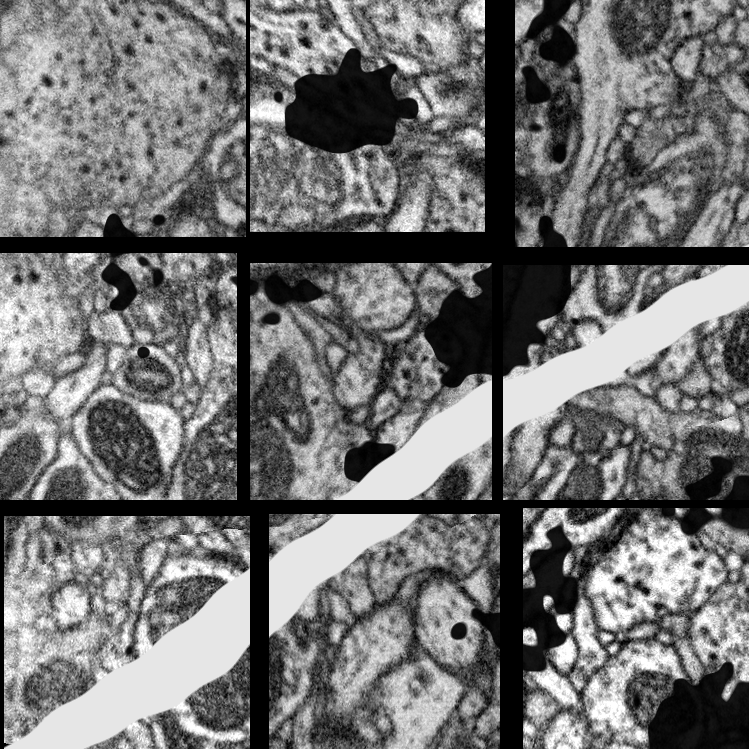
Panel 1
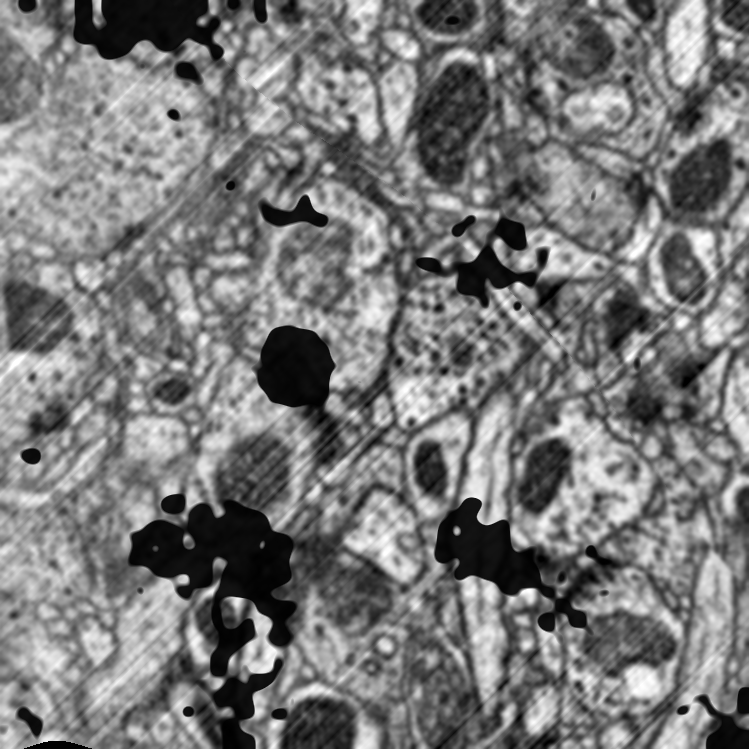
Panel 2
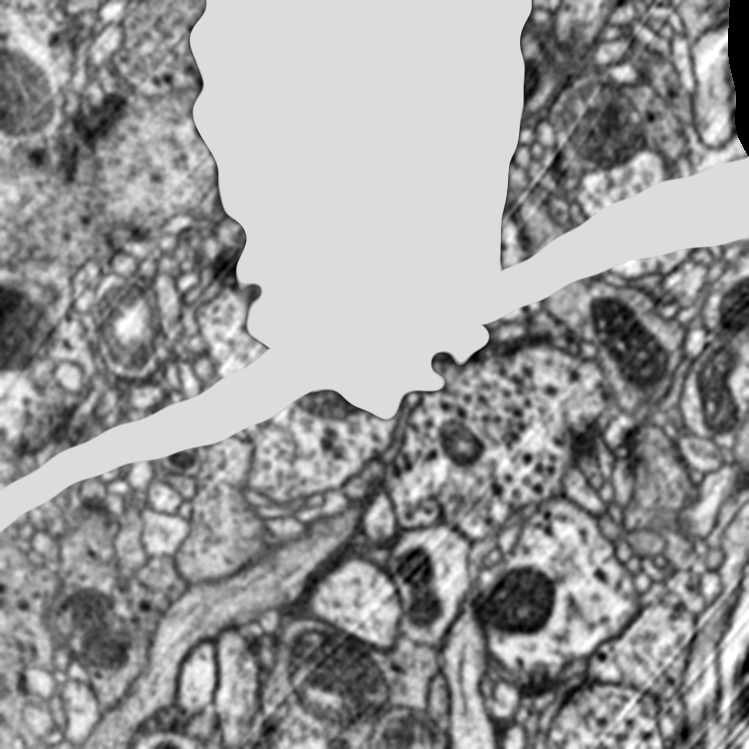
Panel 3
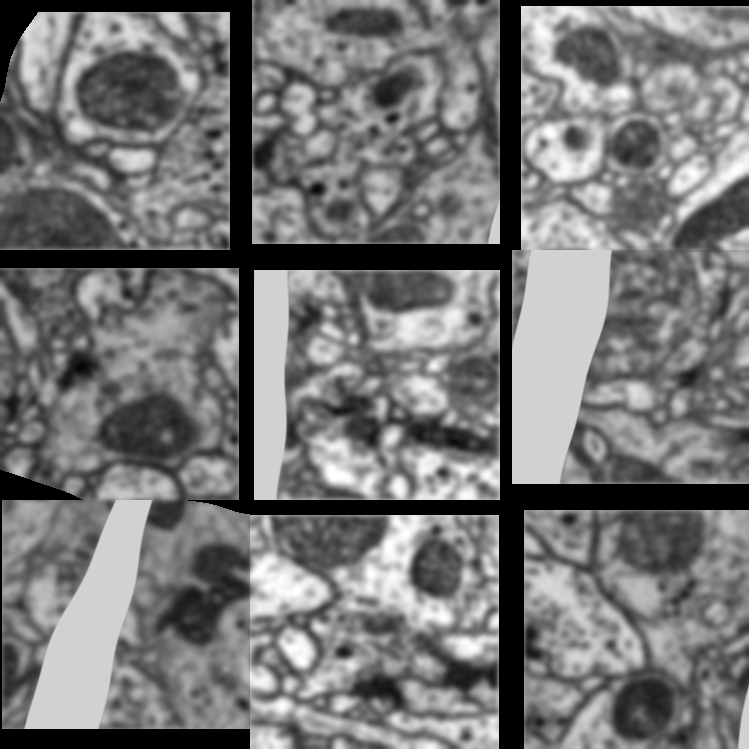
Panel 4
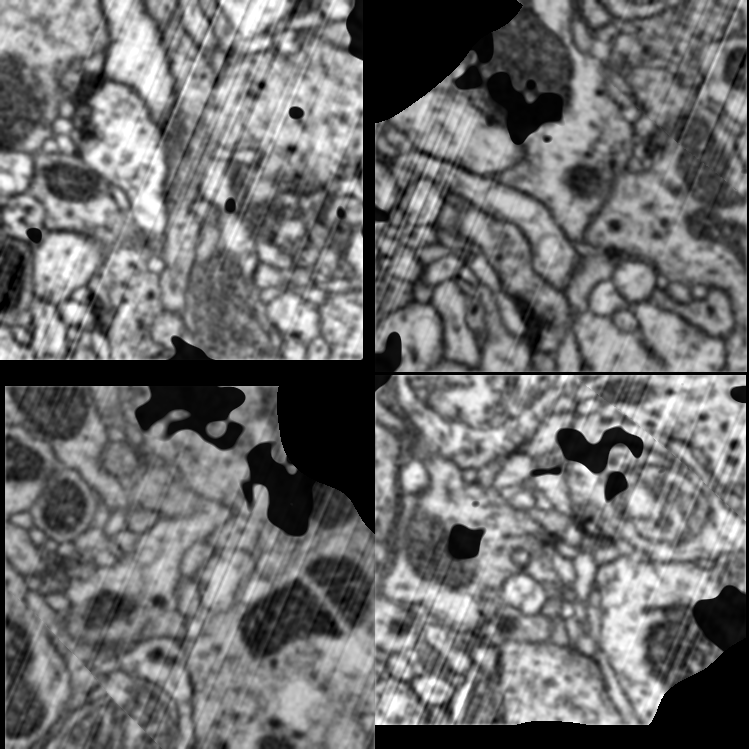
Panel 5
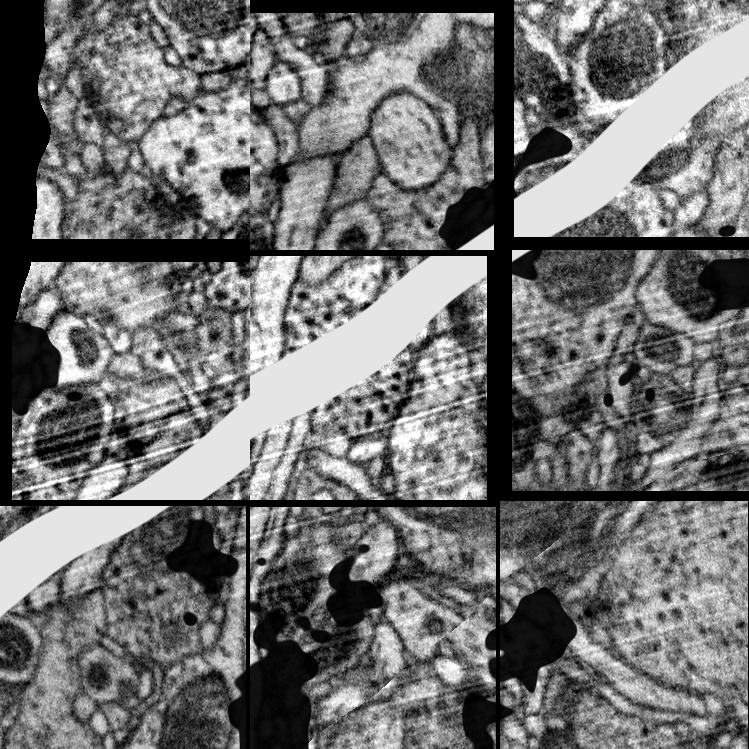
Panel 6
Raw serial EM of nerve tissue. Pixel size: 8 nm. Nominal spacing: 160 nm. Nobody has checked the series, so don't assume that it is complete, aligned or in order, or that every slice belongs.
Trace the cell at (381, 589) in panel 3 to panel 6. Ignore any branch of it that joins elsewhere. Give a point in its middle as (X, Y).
(412, 152)

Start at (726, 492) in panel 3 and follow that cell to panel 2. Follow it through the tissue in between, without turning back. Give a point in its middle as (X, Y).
(731, 316)

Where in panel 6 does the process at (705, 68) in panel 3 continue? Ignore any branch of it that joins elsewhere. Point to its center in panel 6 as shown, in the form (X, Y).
(100, 484)

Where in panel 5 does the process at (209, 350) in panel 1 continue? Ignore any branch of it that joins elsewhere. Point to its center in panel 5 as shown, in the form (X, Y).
(13, 545)

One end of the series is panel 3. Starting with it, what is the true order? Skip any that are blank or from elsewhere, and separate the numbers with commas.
3, 2, 6, 1, 5, 4

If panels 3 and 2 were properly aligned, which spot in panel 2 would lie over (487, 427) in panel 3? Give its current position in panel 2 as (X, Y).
(481, 329)

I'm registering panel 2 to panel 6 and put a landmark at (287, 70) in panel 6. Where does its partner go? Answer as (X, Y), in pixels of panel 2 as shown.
(524, 606)

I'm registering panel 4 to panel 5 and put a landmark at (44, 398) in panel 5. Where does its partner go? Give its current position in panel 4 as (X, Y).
(589, 66)

